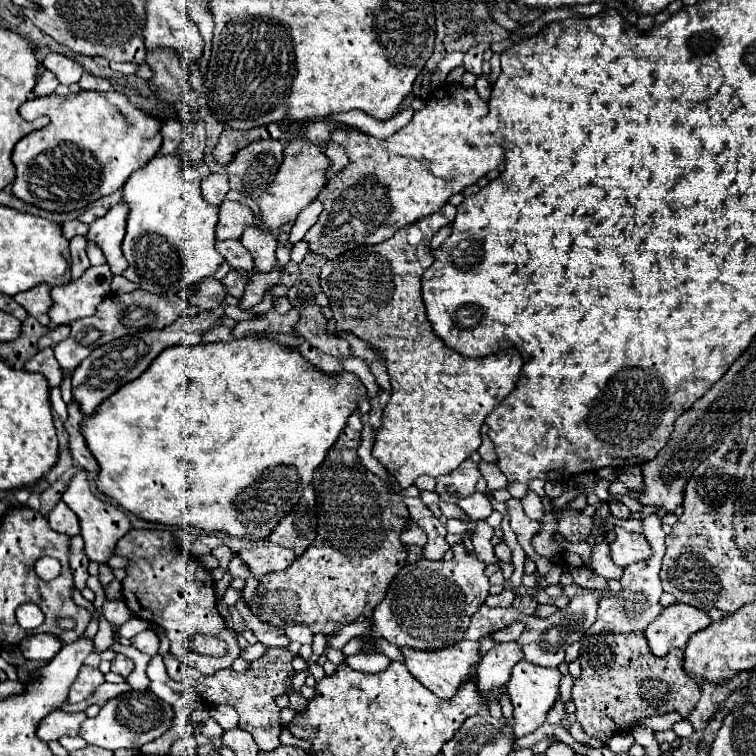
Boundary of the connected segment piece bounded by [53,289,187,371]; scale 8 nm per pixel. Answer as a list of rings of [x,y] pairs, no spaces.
[[[143,289],[123,293],[123,295],[109,295],[103,303],[99,303],[95,317],[85,317],[85,319],[71,323],[69,339],[61,341],[53,349],[55,359],[59,361],[61,369],[73,371],[93,349],[129,334],[131,329],[135,329],[135,331],[165,329],[165,327],[173,325],[179,317],[183,317],[185,309],[187,309],[187,303],[179,295],[163,295],[161,297],[161,295],[155,295],[155,293],[145,293]]]

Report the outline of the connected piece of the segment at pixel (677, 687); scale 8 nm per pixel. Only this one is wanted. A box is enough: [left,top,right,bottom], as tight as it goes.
[573,633,701,741]

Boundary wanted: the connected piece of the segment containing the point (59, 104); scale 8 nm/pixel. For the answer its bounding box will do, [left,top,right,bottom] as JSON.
[11,91,161,213]

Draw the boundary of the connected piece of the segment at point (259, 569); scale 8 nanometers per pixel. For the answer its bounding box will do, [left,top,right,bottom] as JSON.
[239,539,295,577]

